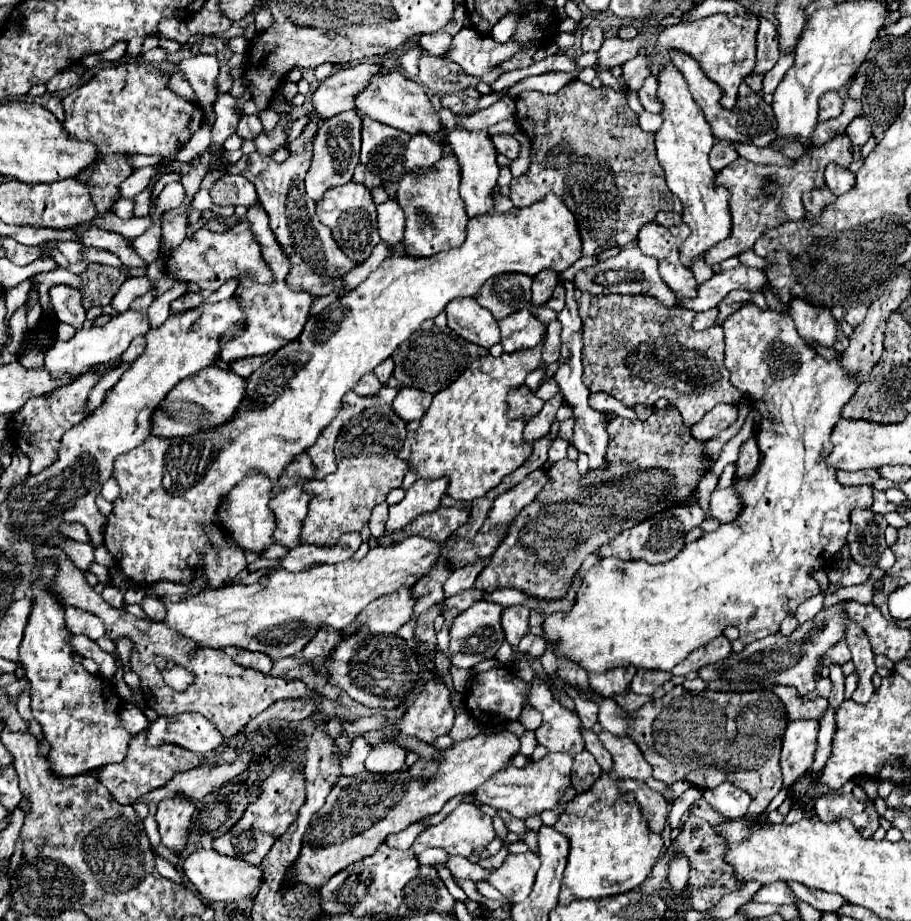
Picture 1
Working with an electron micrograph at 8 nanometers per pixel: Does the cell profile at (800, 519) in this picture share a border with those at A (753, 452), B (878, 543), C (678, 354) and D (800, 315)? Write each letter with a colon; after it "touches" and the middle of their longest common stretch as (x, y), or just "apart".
A: touches (759, 465)
B: touches (850, 519)
C: touches (725, 365)
D: touches (797, 332)

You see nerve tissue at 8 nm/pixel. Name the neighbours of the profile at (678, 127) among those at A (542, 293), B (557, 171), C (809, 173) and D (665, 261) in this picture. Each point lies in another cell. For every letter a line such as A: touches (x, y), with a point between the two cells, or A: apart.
A: apart
B: touches (664, 175)
C: touches (729, 212)
D: touches (682, 242)

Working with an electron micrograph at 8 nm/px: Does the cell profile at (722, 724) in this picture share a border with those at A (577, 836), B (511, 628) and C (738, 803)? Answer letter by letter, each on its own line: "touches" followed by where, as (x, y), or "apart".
A: touches (634, 743)
B: apart
C: touches (738, 787)

